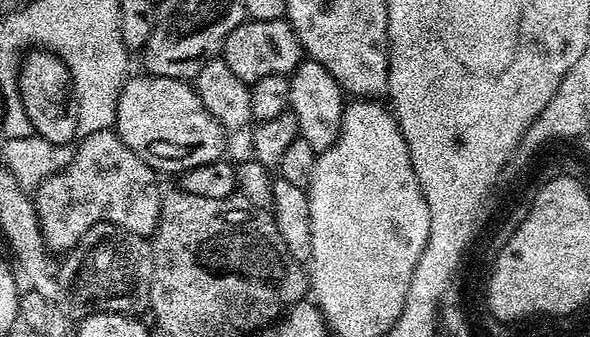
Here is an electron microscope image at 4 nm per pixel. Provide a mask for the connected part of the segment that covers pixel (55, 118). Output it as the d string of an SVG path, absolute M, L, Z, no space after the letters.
M51 51L29 53L32 54L18 65L18 92L23 116L42 139L56 145L72 145L78 137L80 117L76 114L76 92L72 89L70 71Z

